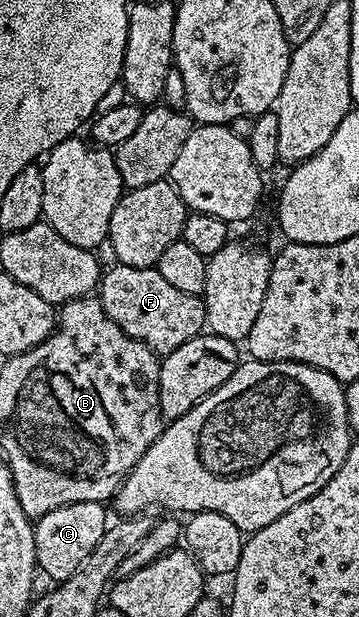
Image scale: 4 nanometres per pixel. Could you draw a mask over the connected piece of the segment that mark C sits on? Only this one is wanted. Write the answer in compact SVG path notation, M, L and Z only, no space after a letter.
M78 501L77 503L69 503L65 507L57 507L34 522L36 559L42 576L44 573L45 576L52 577L52 582L58 583L69 579L76 573L81 567L81 563L85 563L85 559L89 559L93 547L97 547L97 543L101 543L101 539L105 535L109 524L107 509L108 506L102 501Z

